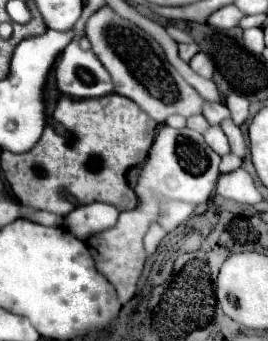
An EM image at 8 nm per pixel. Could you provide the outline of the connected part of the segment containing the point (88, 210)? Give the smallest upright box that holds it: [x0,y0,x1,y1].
[64,202,118,239]

